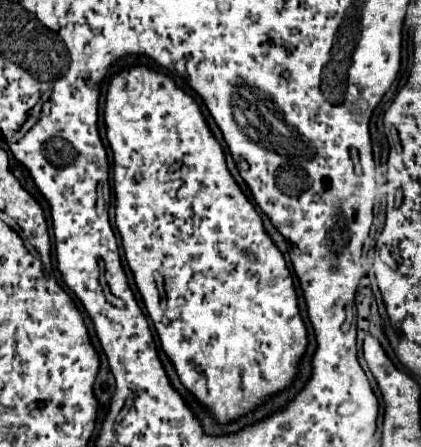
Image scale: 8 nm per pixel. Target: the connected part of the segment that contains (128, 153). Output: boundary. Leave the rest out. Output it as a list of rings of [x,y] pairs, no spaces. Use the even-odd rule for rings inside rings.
[[[131,67],[131,69],[125,69],[125,71],[117,73],[109,83],[109,93],[107,93],[107,101],[105,101],[105,125],[107,125],[107,139],[109,139],[109,145],[113,149],[115,225],[119,229],[119,233],[121,233],[127,265],[133,271],[137,289],[139,289],[139,293],[141,293],[141,297],[145,301],[149,317],[155,323],[161,347],[169,355],[171,363],[175,365],[181,383],[201,403],[211,407],[213,417],[219,423],[233,421],[233,419],[241,417],[243,413],[251,411],[253,407],[257,407],[259,403],[263,403],[267,397],[271,397],[277,391],[289,387],[289,383],[293,381],[293,377],[297,373],[297,363],[299,363],[299,359],[301,359],[301,355],[303,355],[303,351],[307,347],[307,329],[305,329],[305,323],[303,323],[299,307],[297,307],[297,293],[295,293],[293,277],[291,277],[291,273],[287,269],[287,263],[285,263],[283,255],[279,253],[279,249],[273,245],[271,237],[265,233],[259,213],[255,211],[255,207],[251,205],[247,195],[239,189],[239,185],[231,177],[231,173],[229,173],[229,169],[225,165],[223,149],[217,143],[217,139],[213,137],[213,133],[209,131],[209,127],[207,127],[207,123],[205,123],[205,119],[201,115],[201,109],[197,107],[193,97],[189,97],[185,91],[181,91],[173,83],[173,79],[169,75],[147,69],[147,67]],[[155,273],[159,273],[163,277],[165,301],[161,299],[161,293],[157,289]]]

